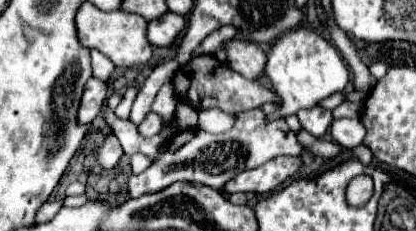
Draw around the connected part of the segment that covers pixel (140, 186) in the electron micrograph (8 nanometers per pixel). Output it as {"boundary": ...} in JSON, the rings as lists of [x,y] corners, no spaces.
{"boundary":[[[253,109],[247,113],[237,115],[237,123],[227,133],[207,133],[201,129],[189,129],[183,133],[177,133],[167,143],[167,151],[161,159],[157,159],[147,171],[141,175],[131,175],[129,179],[129,193],[131,197],[141,197],[147,193],[157,193],[177,181],[187,183],[199,183],[213,189],[221,189],[227,181],[231,181],[235,175],[247,169],[255,169],[277,155],[301,155],[303,145],[297,141],[295,133],[289,129],[289,125],[283,119],[275,119],[269,123],[263,123],[265,113],[261,109]]]}

